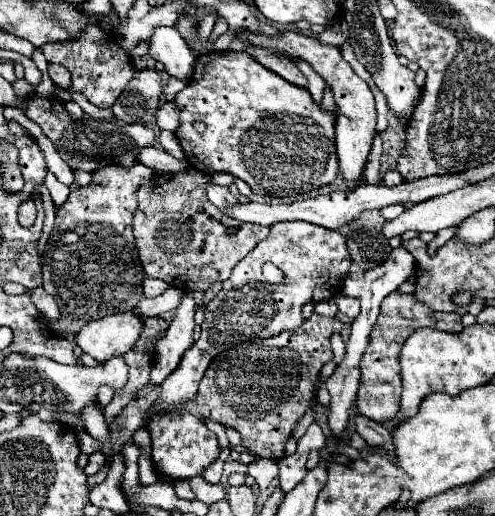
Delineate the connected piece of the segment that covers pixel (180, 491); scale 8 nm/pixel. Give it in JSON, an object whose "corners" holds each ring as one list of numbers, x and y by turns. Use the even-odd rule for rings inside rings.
{"corners":[[177,480,177,482,173,482,173,488,175,488,179,498,185,498,185,500,193,500,195,498,193,490,189,488,189,480]]}

